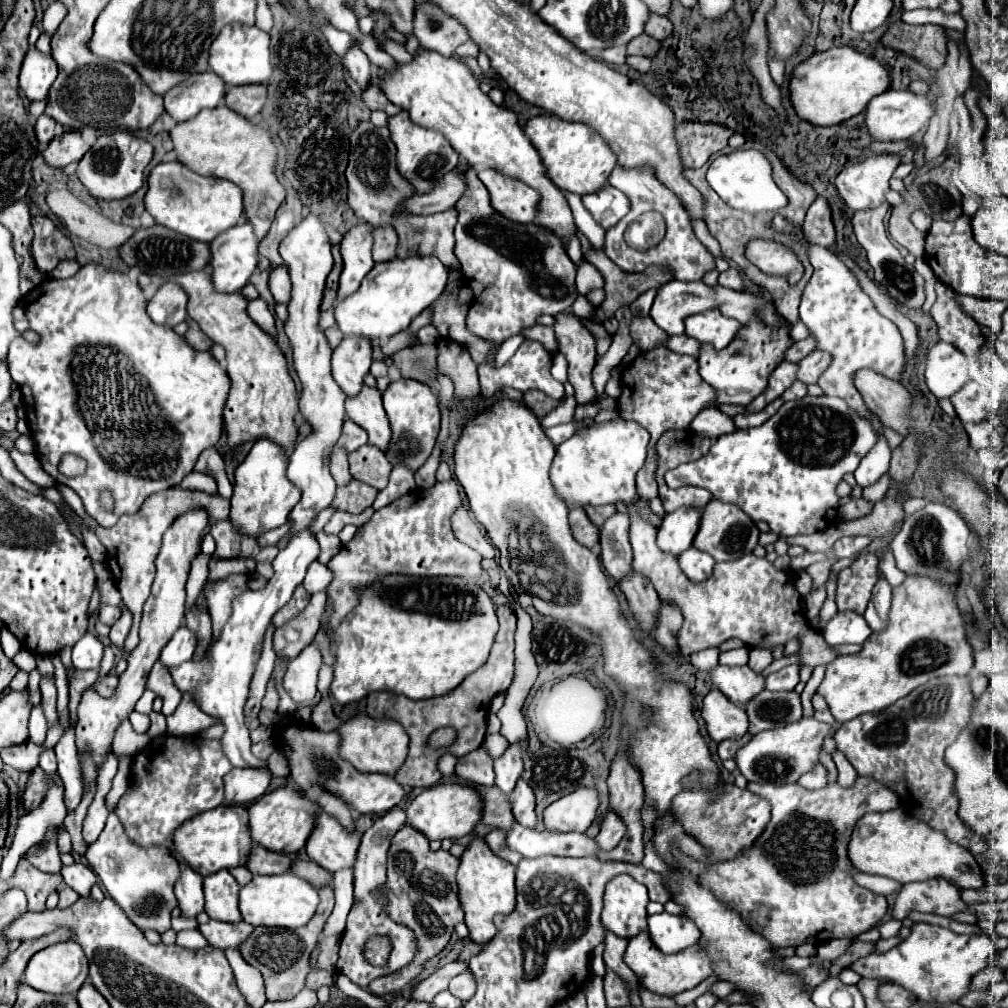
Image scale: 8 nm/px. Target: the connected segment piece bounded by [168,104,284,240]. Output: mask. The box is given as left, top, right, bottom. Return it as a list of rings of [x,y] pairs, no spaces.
[[[220,104],[214,110],[200,110],[186,122],[178,122],[174,128],[170,128],[168,134],[174,144],[176,160],[180,164],[202,176],[226,178],[242,188],[244,214],[254,226],[256,238],[264,240],[274,214],[284,200],[284,188],[274,176],[276,144],[272,142],[270,132],[256,124],[250,124],[234,110]]]

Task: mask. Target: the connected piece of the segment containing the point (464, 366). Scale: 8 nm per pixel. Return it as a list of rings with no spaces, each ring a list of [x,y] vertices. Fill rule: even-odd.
[[[440,340],[438,342],[438,372],[450,374],[454,380],[454,396],[462,398],[476,398],[480,394],[478,386],[478,364],[470,358],[468,350],[456,342]]]

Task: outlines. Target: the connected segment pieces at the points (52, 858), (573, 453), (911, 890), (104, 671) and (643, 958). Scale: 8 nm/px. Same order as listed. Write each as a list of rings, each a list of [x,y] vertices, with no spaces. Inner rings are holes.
[[[50,828],[46,832],[46,840],[48,840],[48,848],[40,854],[34,854],[34,856],[26,856],[26,860],[30,860],[38,870],[44,870],[44,872],[56,872],[60,874],[62,870],[62,860],[60,860],[60,852],[56,848],[56,840],[52,838],[56,828]]]
[[[610,420],[592,426],[584,426],[574,432],[564,444],[558,446],[550,480],[556,496],[568,506],[604,506],[604,504],[628,504],[636,496],[636,472],[646,460],[646,446],[650,434],[642,426],[630,420]]]
[[[934,878],[928,882],[906,884],[894,904],[894,918],[904,920],[910,910],[952,916],[960,912],[960,888],[948,880]]]
[[[106,646],[104,649],[104,656],[99,668],[100,678],[108,675],[115,668],[115,654],[113,650],[110,650],[109,646]]]
[[[646,932],[634,936],[628,942],[626,954],[624,954],[624,962],[626,966],[638,976],[640,984],[656,994],[664,994],[664,996],[676,996],[684,990],[696,988],[702,980],[706,980],[712,974],[712,966],[710,966],[710,958],[706,954],[706,950],[702,950],[702,946],[690,946],[684,952],[678,954],[662,954],[650,940],[650,936]]]

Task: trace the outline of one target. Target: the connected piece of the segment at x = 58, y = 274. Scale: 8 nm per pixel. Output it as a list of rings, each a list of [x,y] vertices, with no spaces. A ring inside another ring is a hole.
[[[70,260],[70,262],[60,262],[48,276],[54,278],[54,280],[64,280],[64,278],[68,278],[68,276],[74,276],[76,270],[78,270],[78,262],[74,262],[74,260]]]

